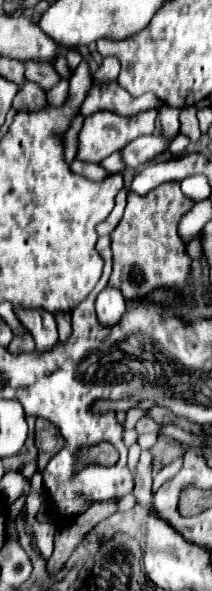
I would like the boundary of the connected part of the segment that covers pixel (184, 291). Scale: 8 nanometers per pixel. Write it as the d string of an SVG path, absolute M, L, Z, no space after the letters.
M167 182L145 196L129 192L125 214L111 234L113 274L109 286L119 288L125 300L147 298L155 290L171 290L187 304L195 304L189 286L191 258L185 252L185 242L177 234L177 224L183 214L193 208L193 200L183 196L179 182Z

